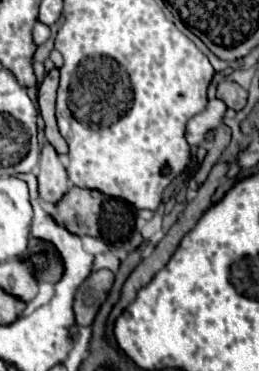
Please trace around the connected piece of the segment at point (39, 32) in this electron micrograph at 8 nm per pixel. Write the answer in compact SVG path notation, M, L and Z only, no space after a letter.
M37 21L35 27L33 27L33 39L35 39L35 43L37 43L37 45L43 45L43 43L49 39L49 35L51 35L49 27Z

